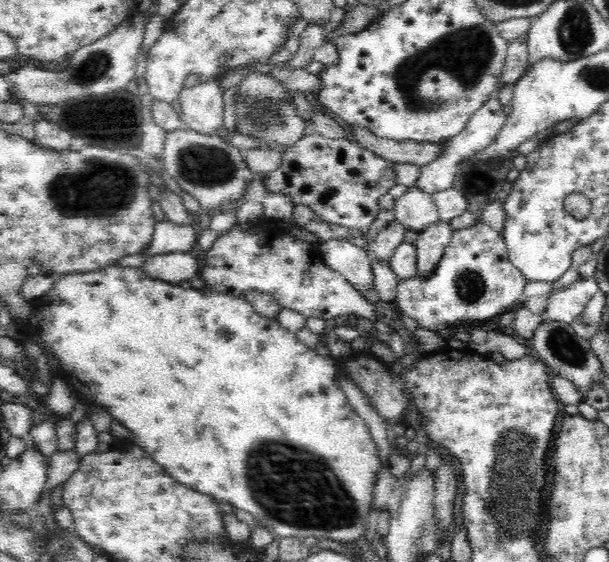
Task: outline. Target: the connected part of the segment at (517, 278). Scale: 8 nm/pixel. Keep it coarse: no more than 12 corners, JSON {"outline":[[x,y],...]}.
{"outline":[[454,230],[421,279],[398,279],[400,311],[427,330],[492,320],[524,274],[502,234]]}

